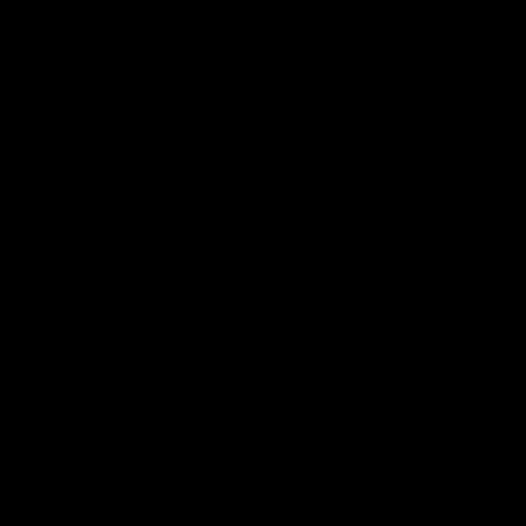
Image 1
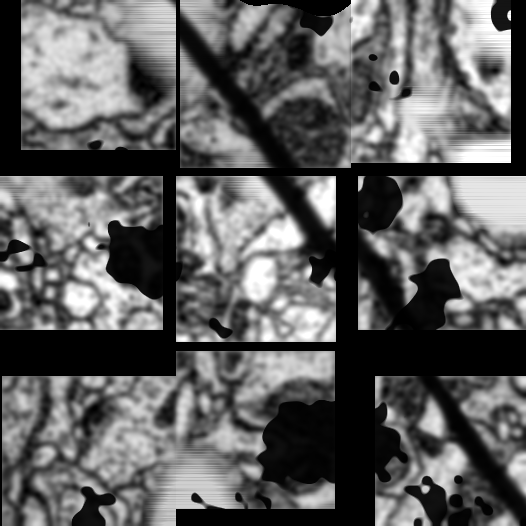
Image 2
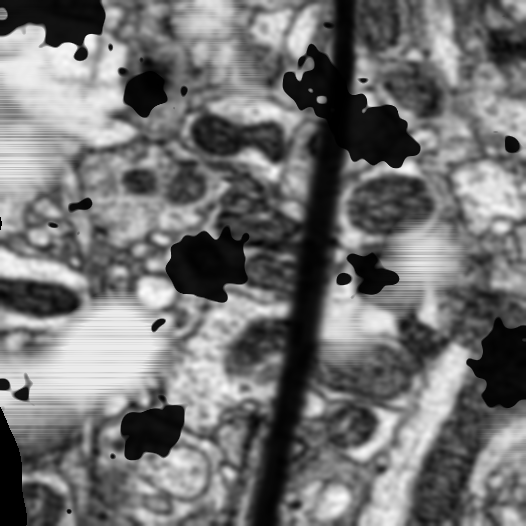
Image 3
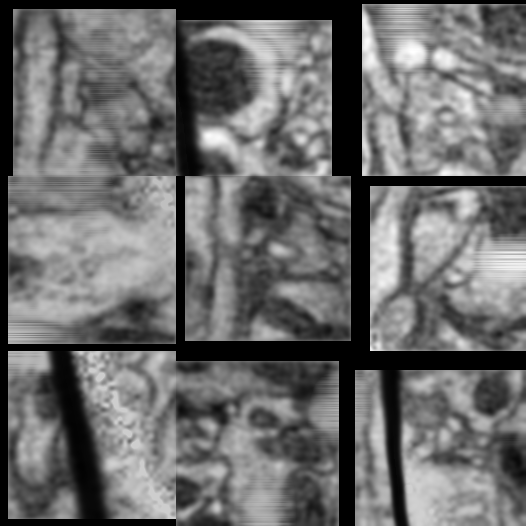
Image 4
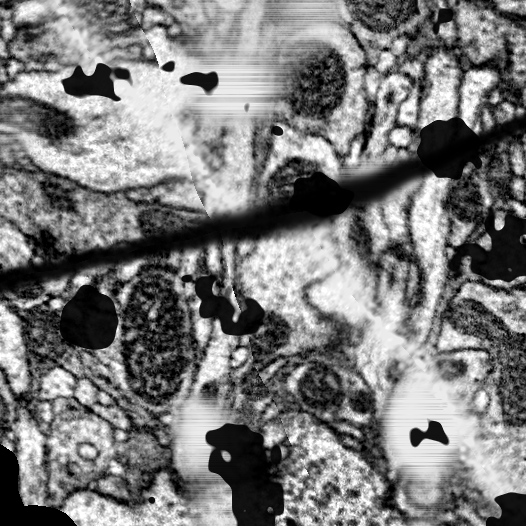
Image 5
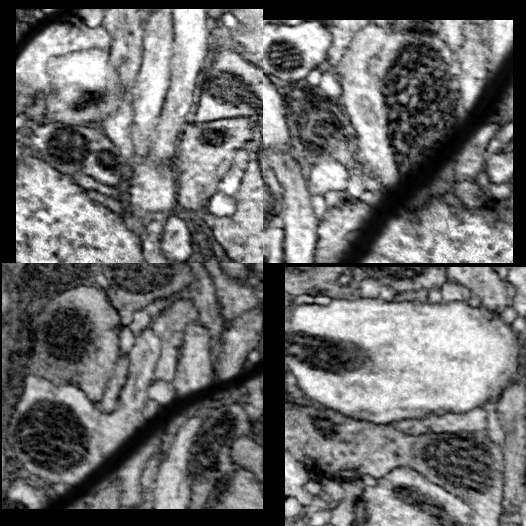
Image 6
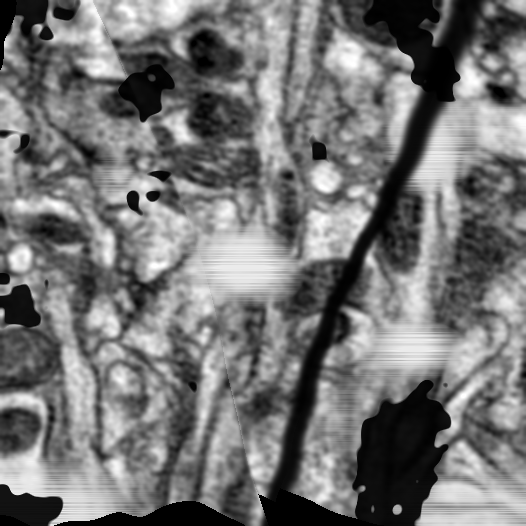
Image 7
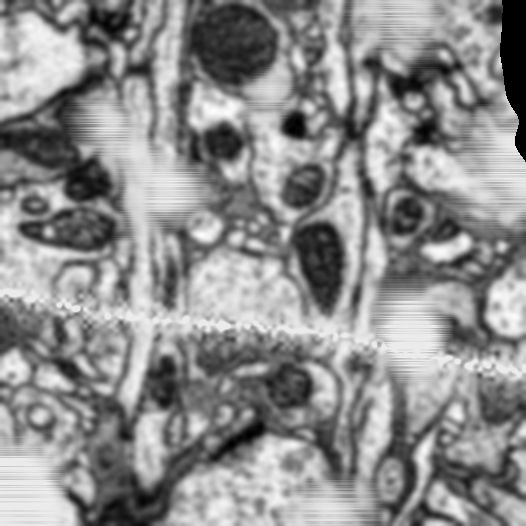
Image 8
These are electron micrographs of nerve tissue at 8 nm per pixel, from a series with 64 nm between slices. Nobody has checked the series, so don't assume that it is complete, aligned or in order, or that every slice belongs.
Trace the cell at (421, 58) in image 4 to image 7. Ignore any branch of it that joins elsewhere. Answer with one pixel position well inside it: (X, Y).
(103, 317)

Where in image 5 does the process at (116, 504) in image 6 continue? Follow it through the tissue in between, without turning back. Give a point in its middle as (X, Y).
(374, 355)

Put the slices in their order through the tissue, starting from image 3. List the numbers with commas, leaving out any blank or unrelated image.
3, 2, 7, 8, 4, 5, 6

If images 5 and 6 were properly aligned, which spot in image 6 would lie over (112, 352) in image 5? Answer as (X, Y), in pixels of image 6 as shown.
(377, 133)

